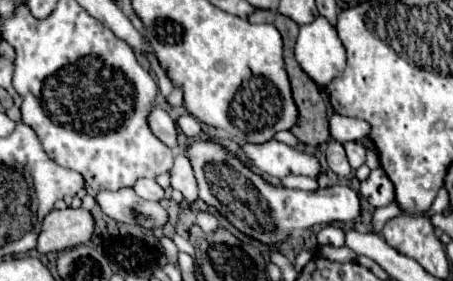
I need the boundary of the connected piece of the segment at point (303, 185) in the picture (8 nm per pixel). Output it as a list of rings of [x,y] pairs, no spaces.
[[[288,175],[284,179],[280,179],[282,187],[290,187],[290,189],[302,189],[302,191],[312,191],[318,187],[318,181],[312,177],[304,177],[304,175]]]

